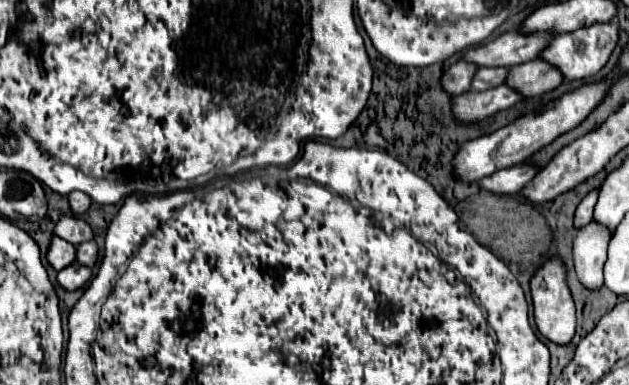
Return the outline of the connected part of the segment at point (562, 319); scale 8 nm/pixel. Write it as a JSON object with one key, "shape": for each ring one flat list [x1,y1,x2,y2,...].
{"shape":[[549,260,543,264,543,268,537,270,531,280,531,296,535,306,535,324,539,332,559,346,569,344,575,336,575,304,565,282,565,268,561,260]]}

